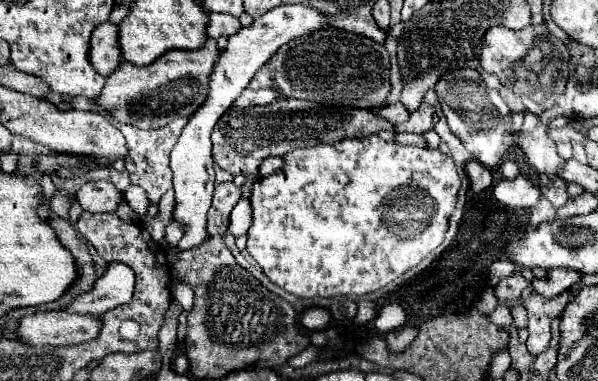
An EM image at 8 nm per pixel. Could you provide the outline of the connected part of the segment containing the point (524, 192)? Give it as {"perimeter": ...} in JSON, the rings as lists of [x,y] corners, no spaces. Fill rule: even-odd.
{"perimeter":[[[518,176],[516,180],[502,180],[494,186],[494,198],[506,206],[518,206],[518,208],[532,208],[540,202],[540,188],[528,186],[526,176]]]}

